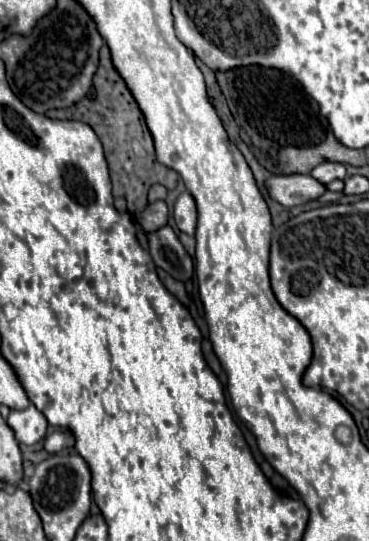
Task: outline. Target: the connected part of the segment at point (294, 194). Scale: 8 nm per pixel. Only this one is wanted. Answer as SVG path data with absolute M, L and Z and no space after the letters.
M308 174L272 176L266 184L270 196L282 206L300 206L320 198L326 192L326 186Z

